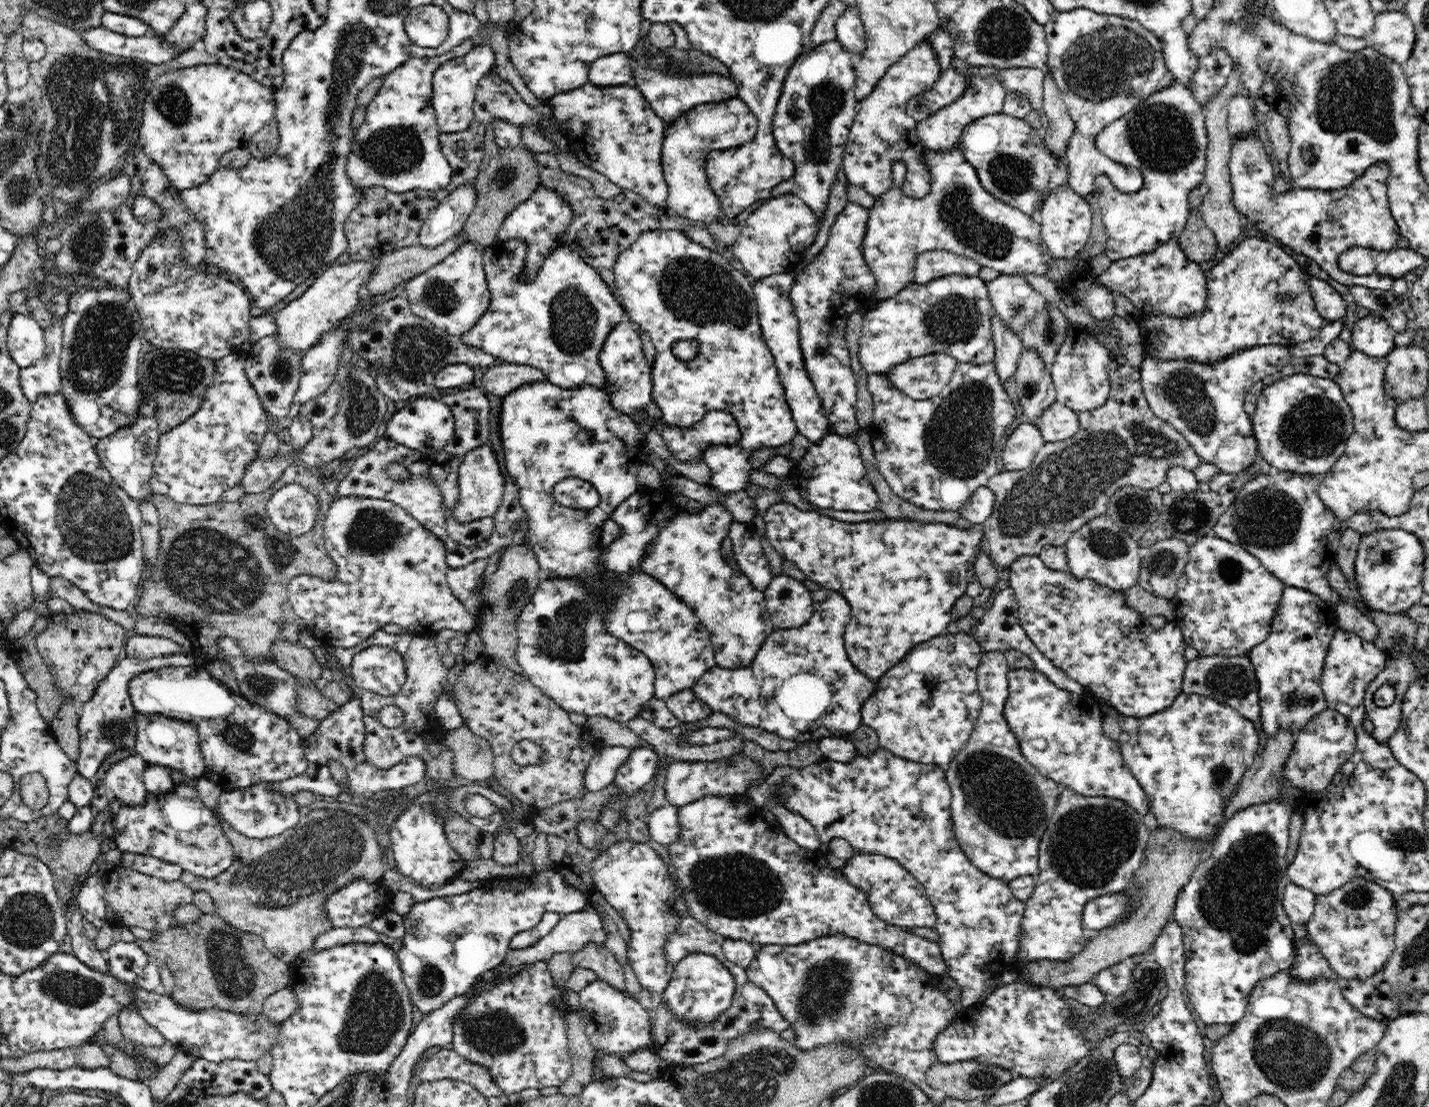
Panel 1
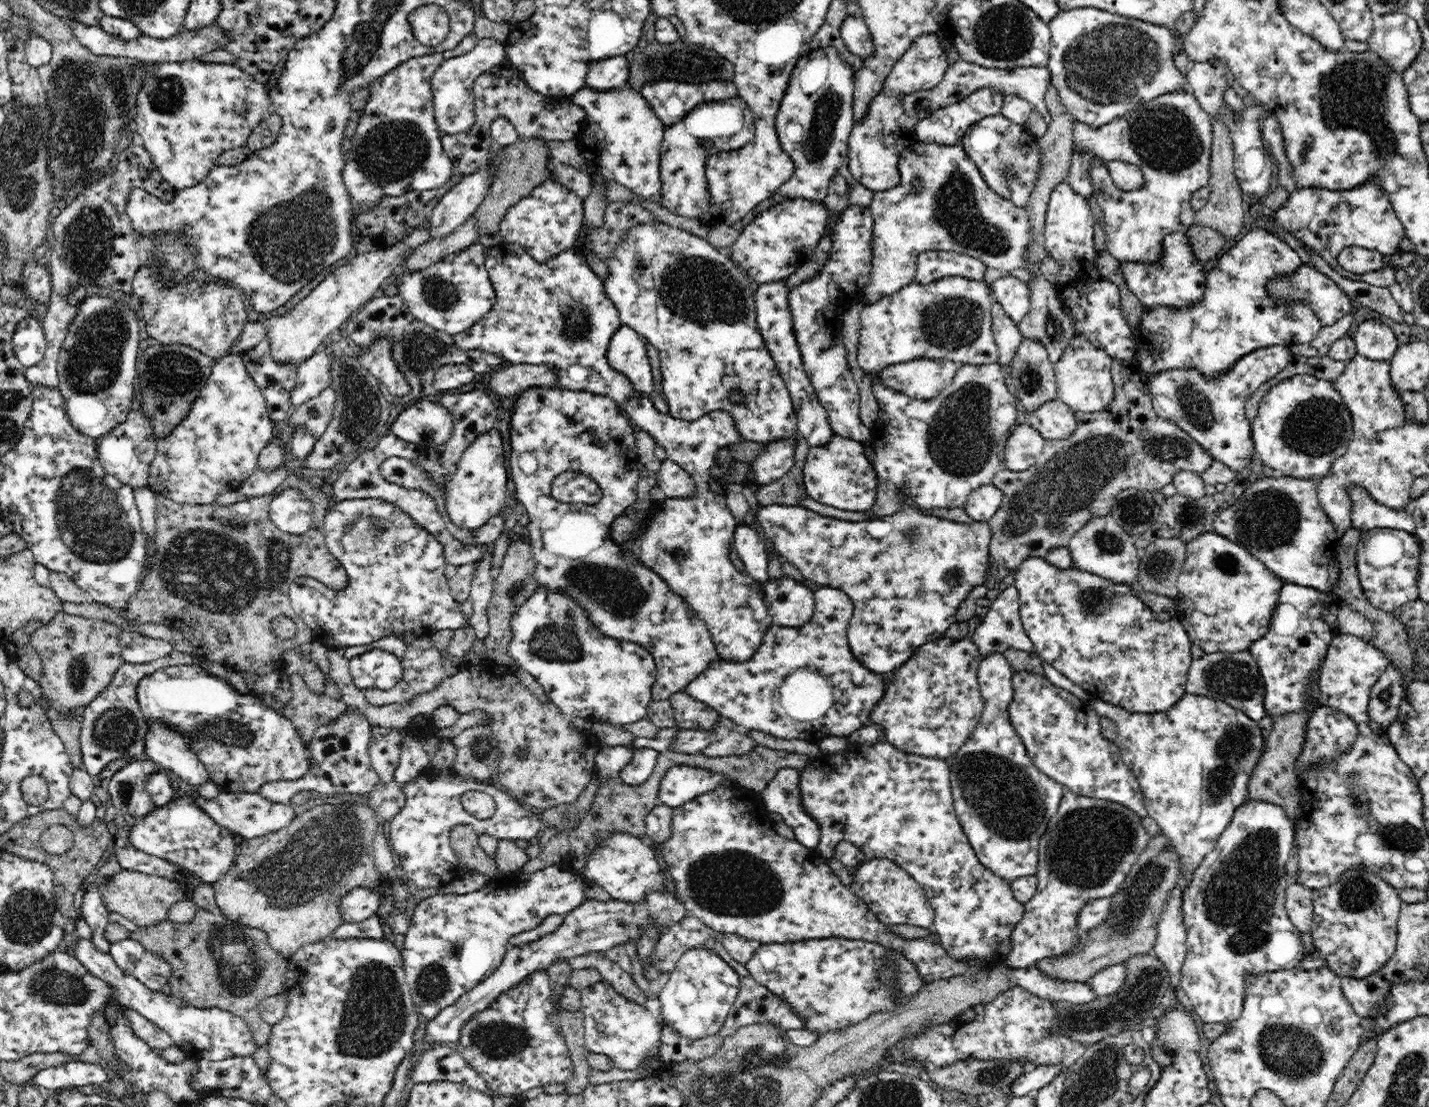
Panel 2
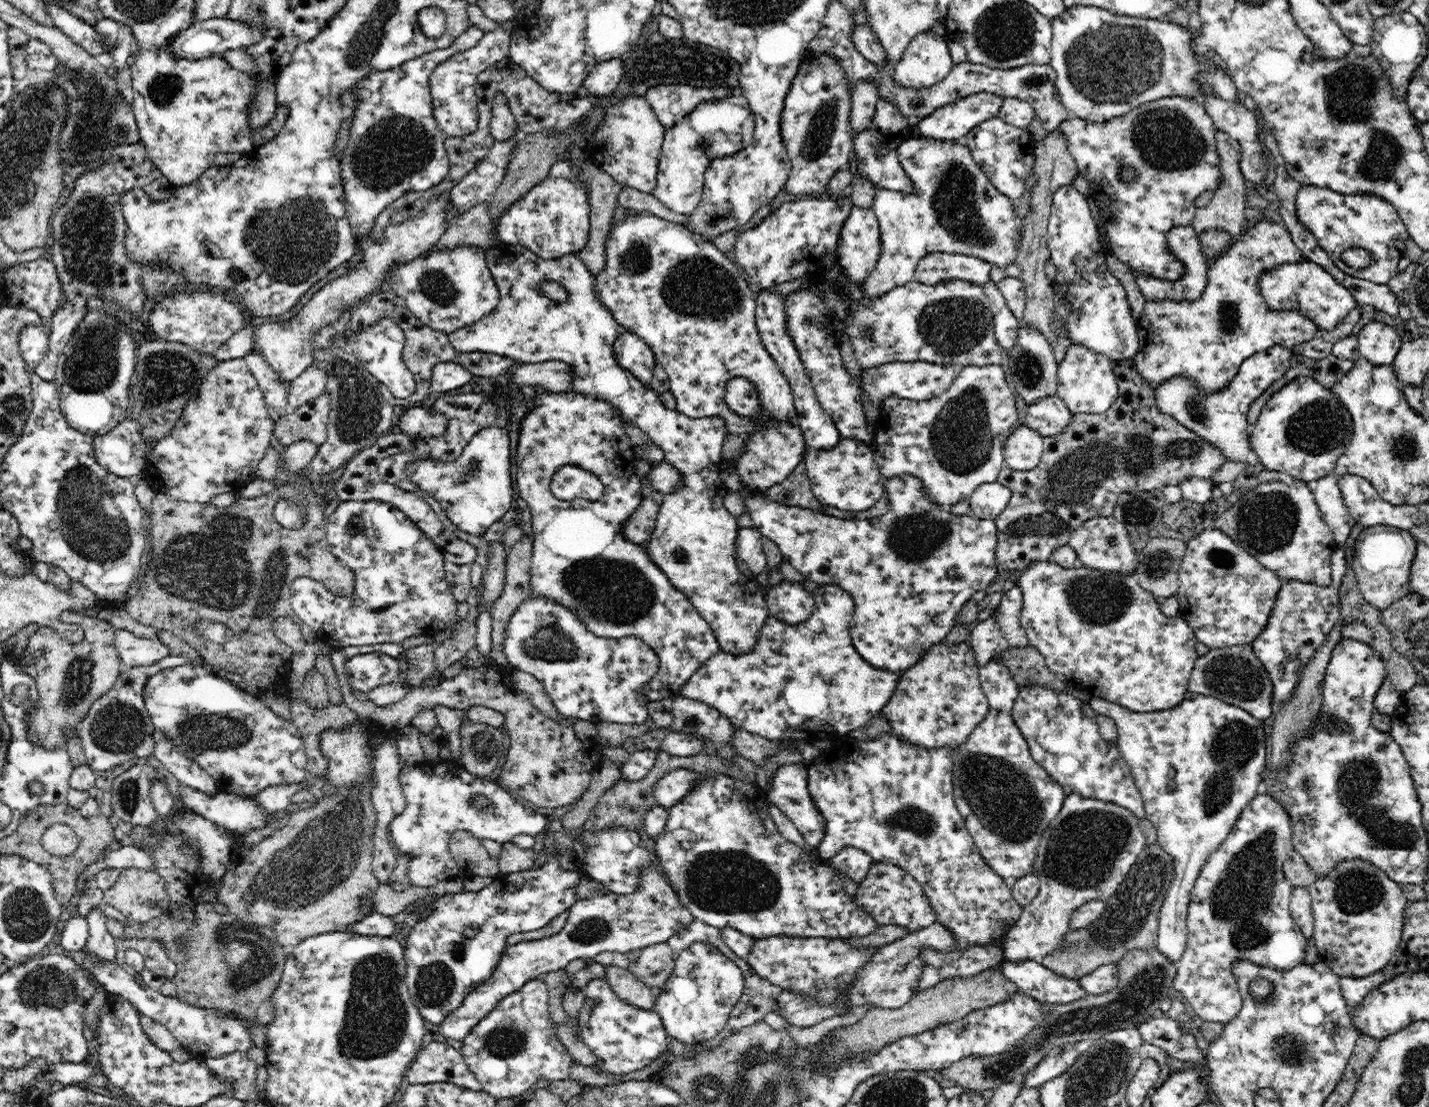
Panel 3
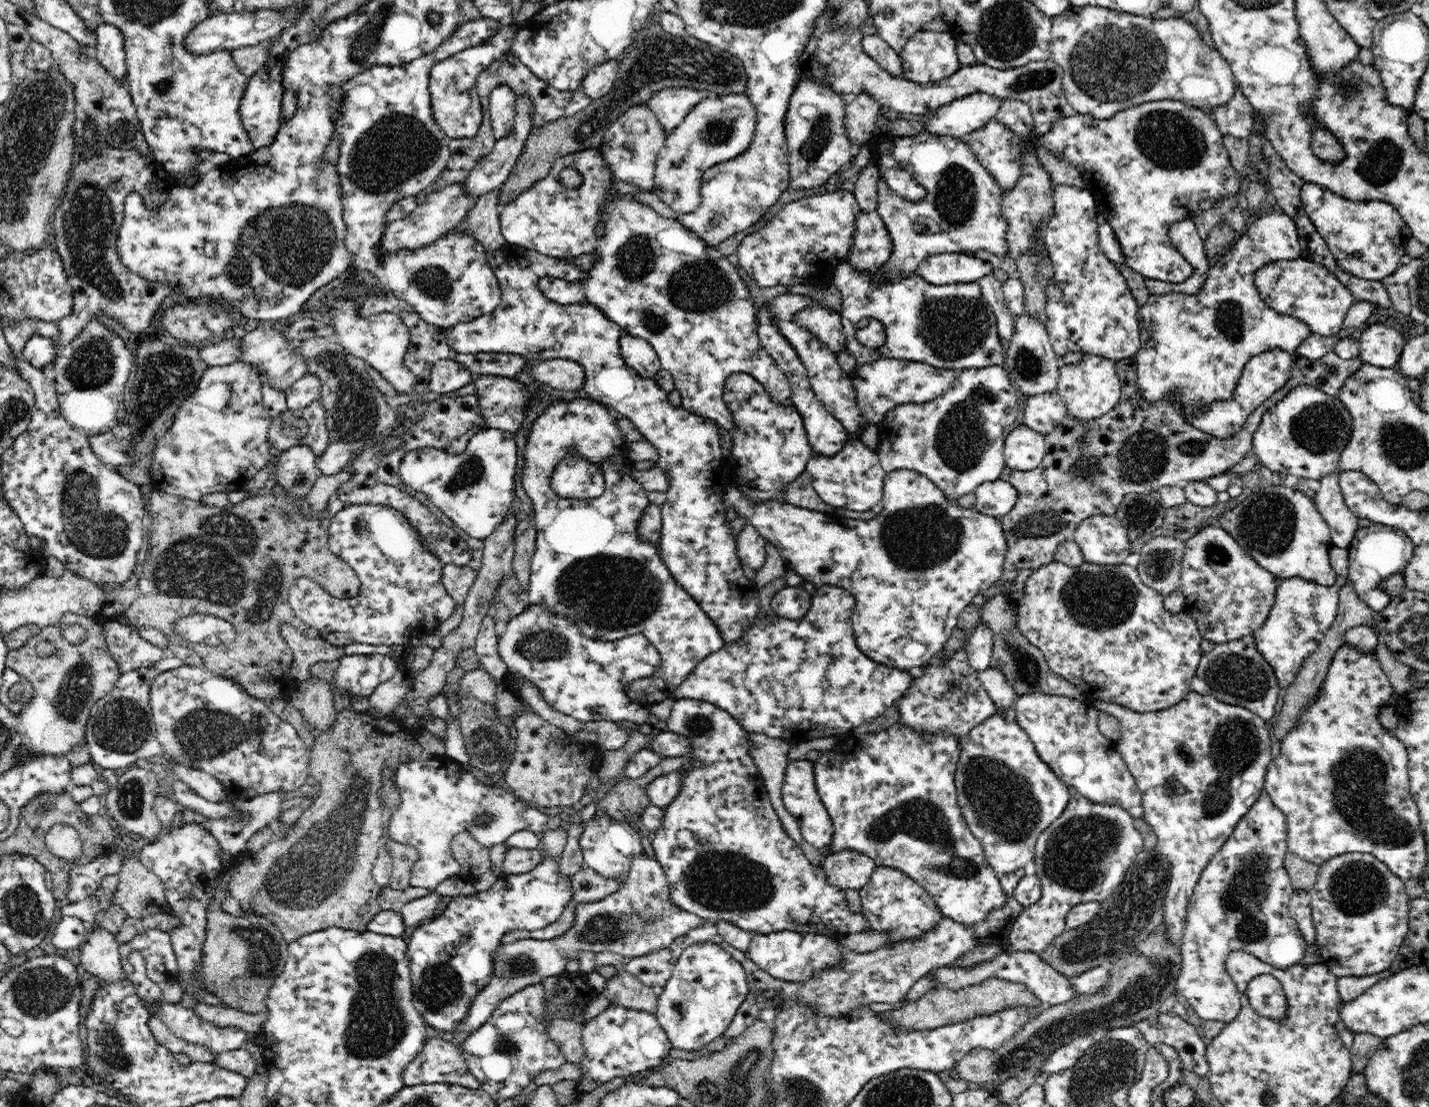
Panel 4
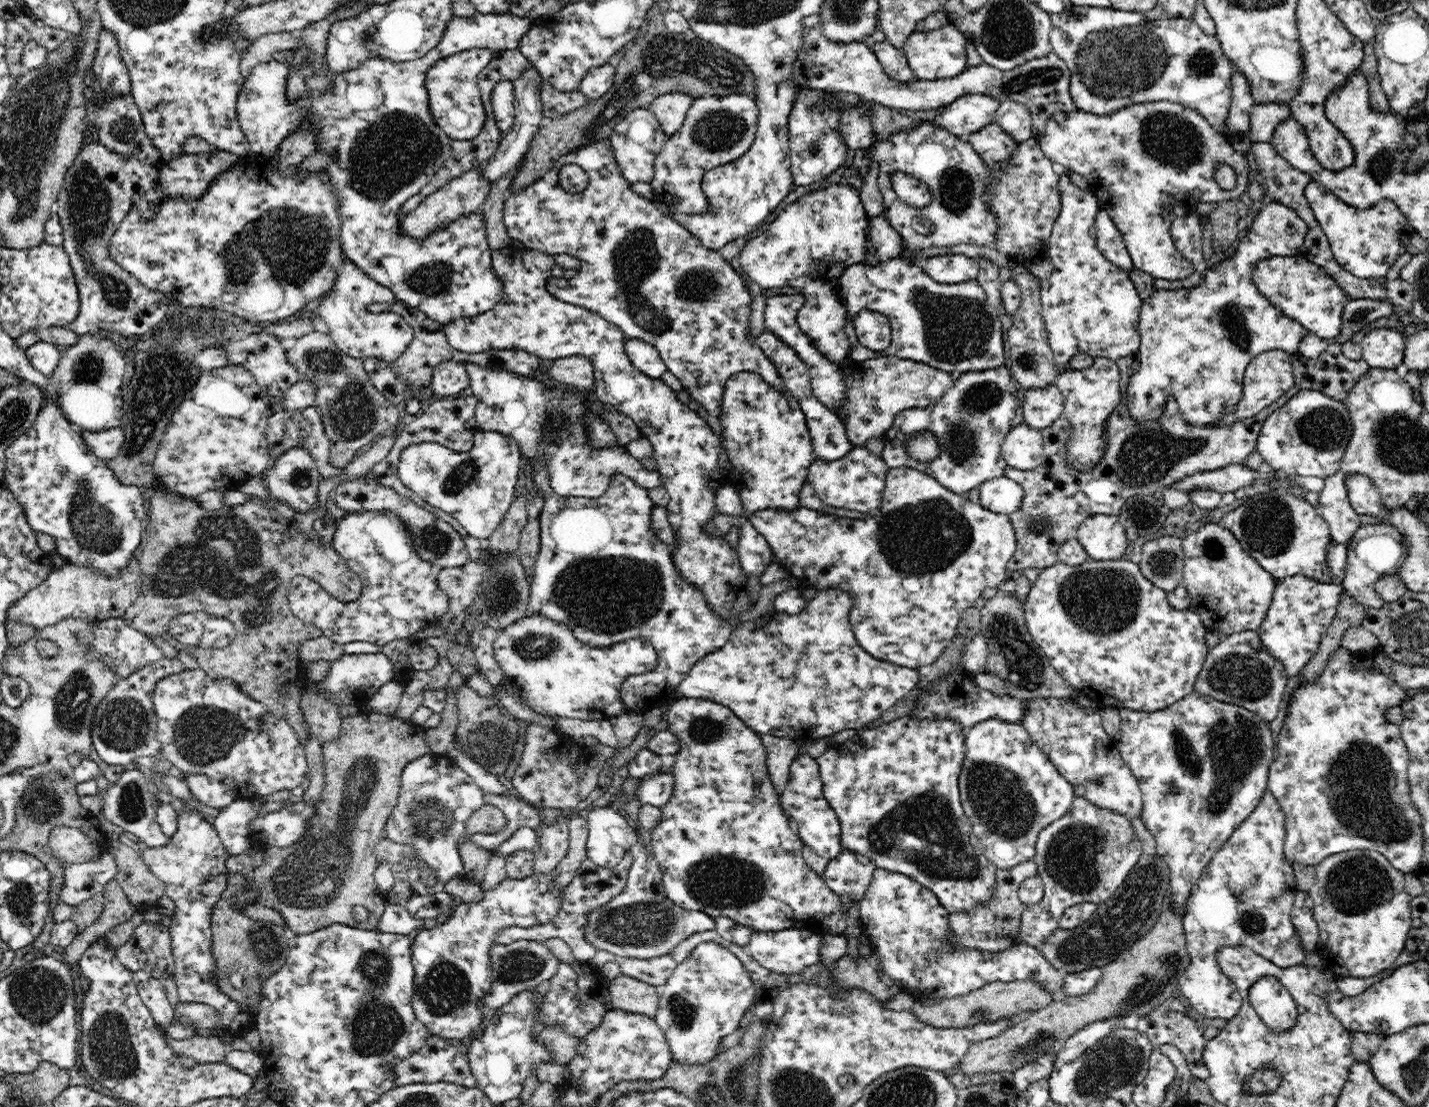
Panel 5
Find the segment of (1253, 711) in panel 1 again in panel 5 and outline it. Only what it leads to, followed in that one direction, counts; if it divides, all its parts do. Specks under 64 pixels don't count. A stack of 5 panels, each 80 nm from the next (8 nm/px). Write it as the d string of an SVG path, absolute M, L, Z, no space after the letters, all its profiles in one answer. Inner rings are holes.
M1242 630L1221 638L1220 643L1208 652L1203 669L1196 677L1194 690L1220 702L1228 702L1259 714L1265 721L1276 719L1282 694L1289 676L1283 663L1268 652L1256 630Z

